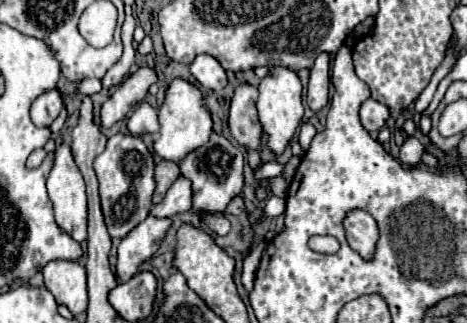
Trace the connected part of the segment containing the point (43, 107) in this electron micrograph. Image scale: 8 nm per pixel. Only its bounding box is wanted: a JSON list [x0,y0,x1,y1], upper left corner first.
[31,89,63,127]

